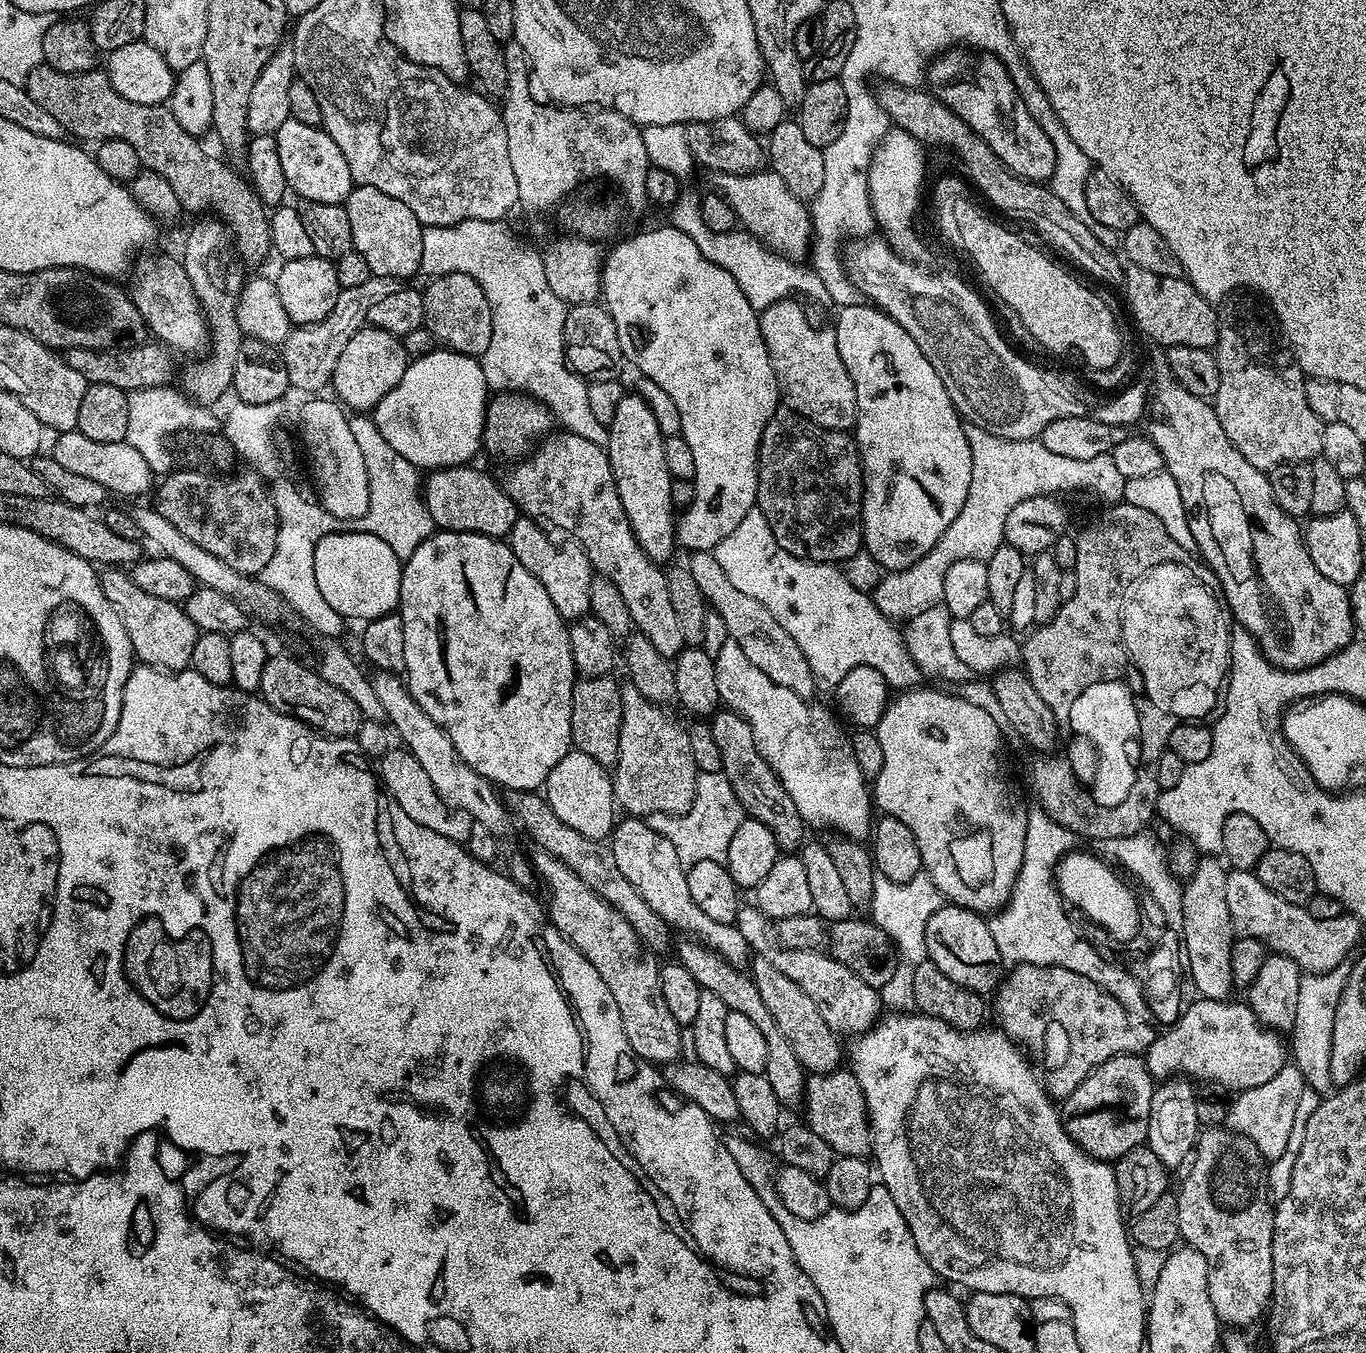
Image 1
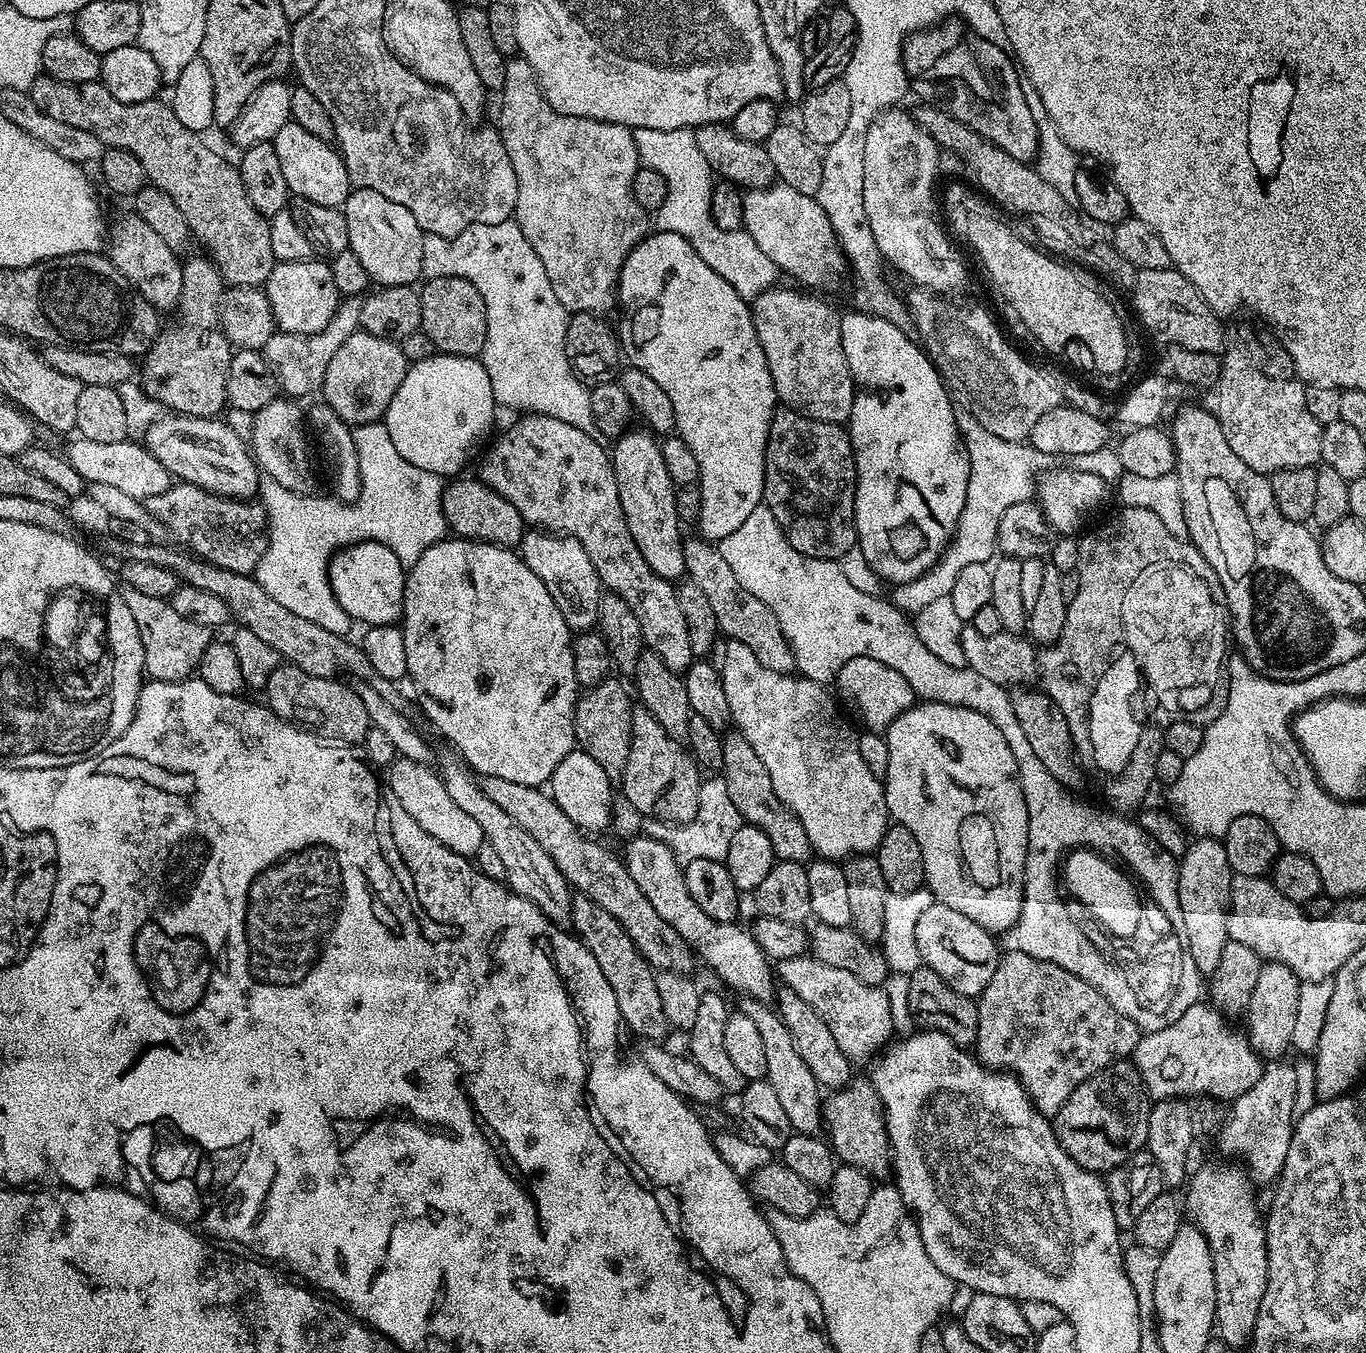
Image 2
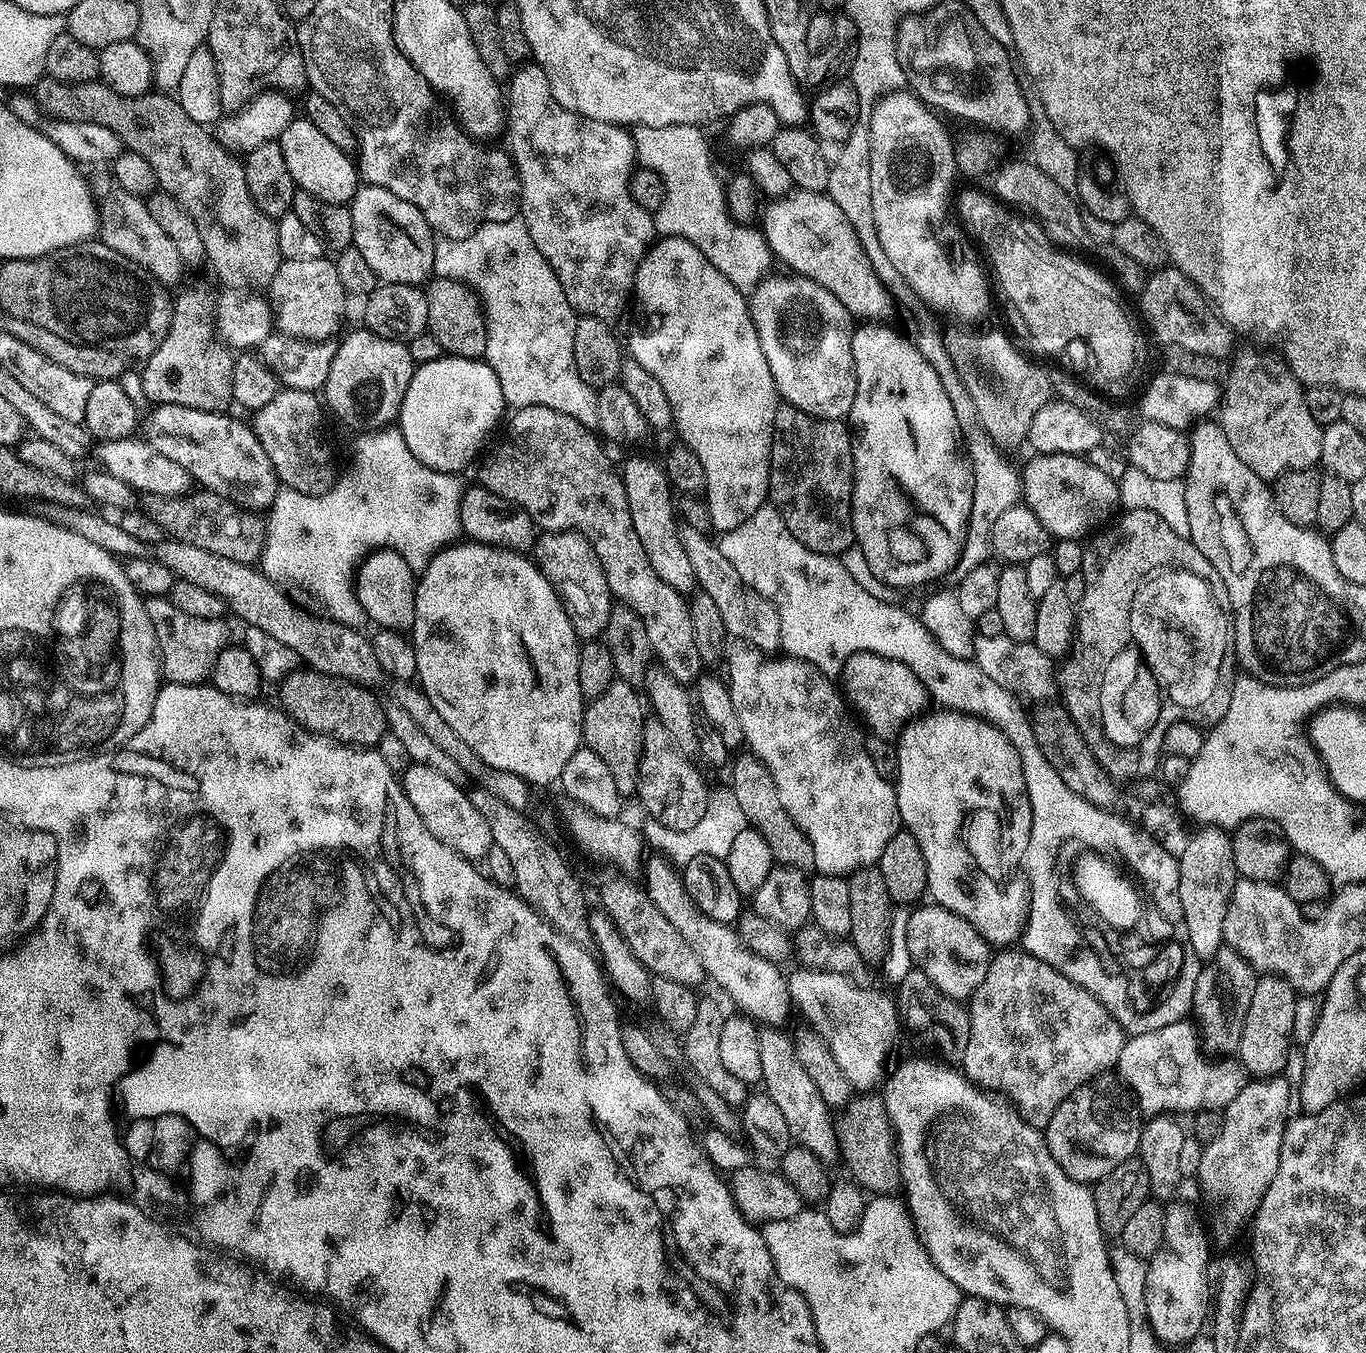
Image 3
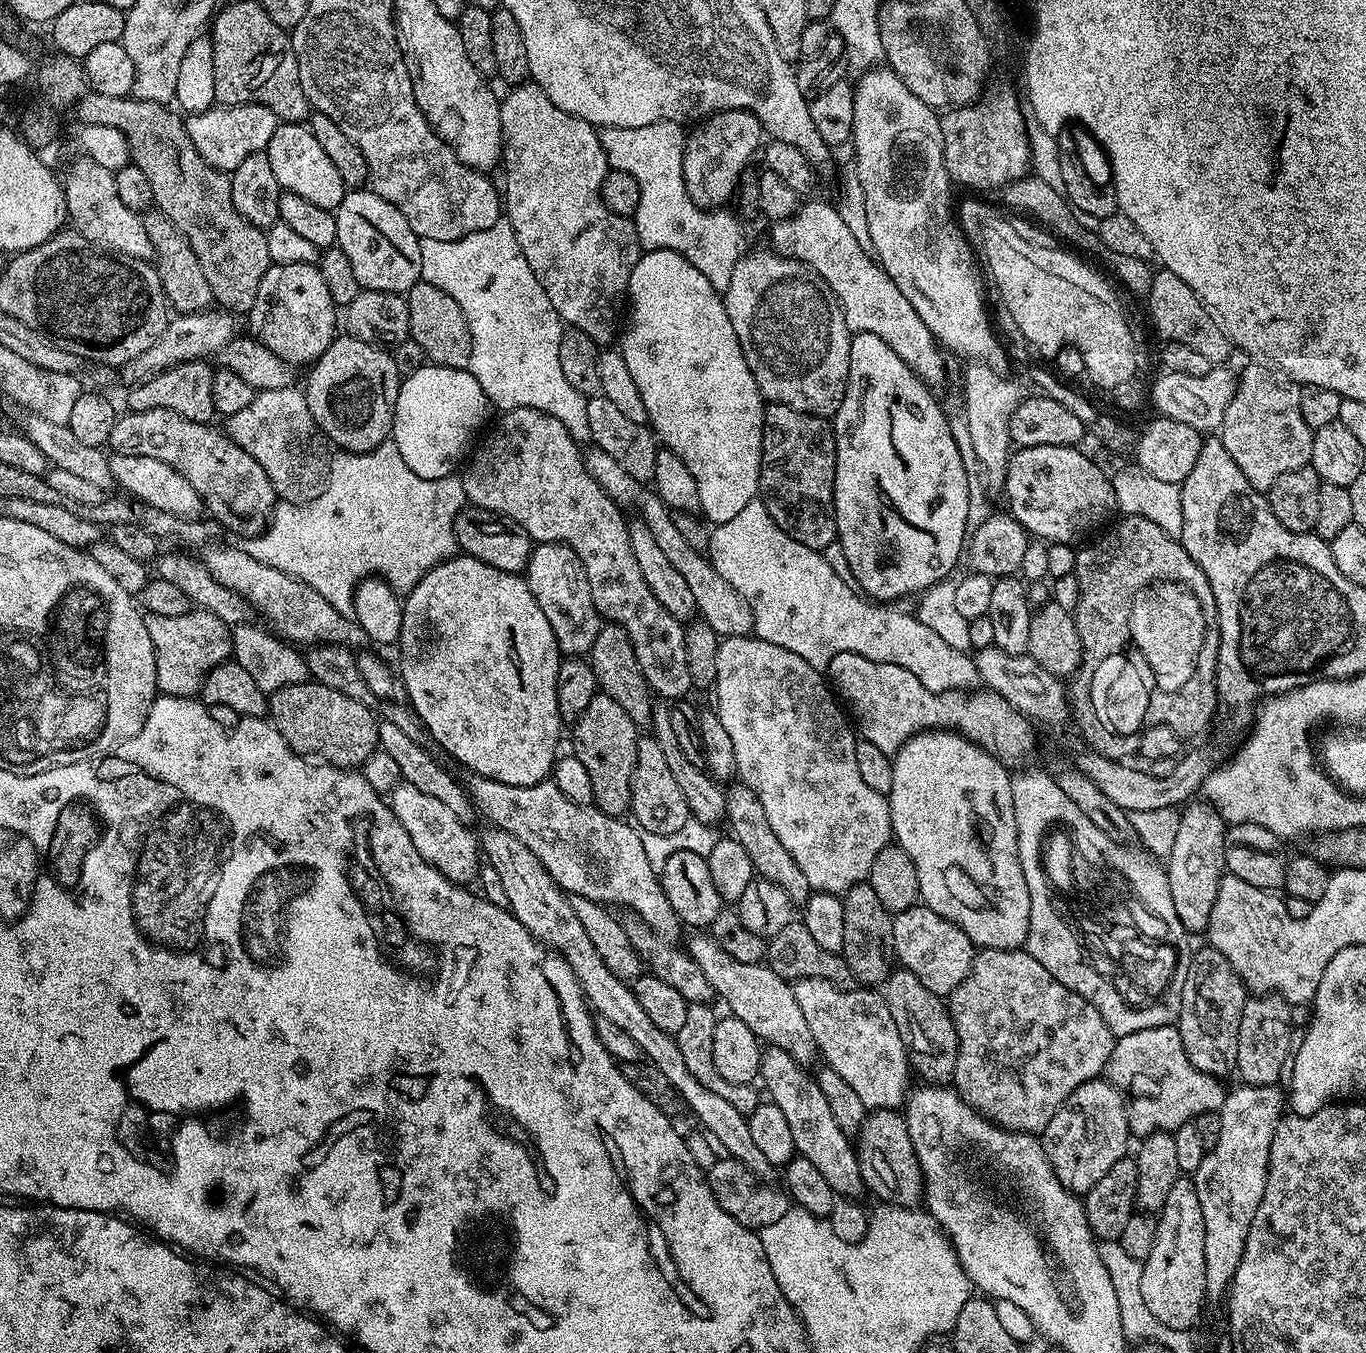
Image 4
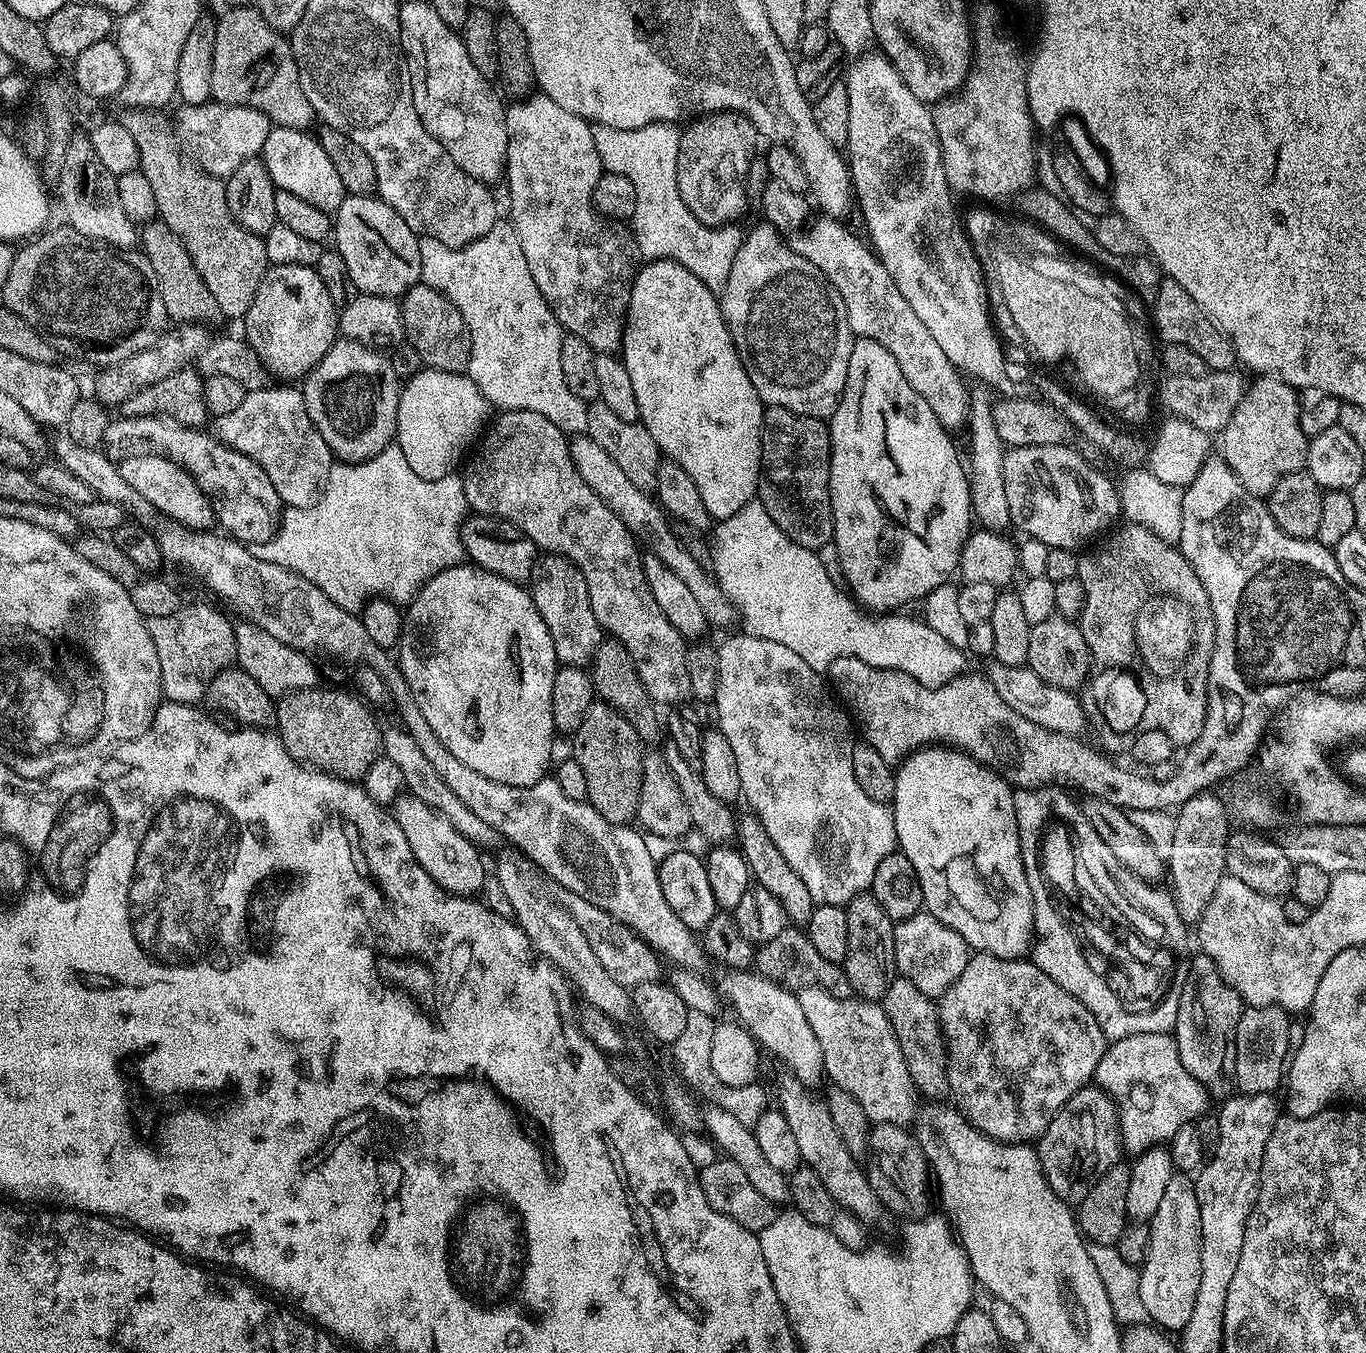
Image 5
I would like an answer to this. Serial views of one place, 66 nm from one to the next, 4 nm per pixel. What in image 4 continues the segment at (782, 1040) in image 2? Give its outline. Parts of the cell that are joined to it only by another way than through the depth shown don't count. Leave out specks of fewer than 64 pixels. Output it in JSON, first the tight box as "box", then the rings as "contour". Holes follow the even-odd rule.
{"box":[760,1047,865,1198],"contour":[[[765,1047],[760,1053],[760,1075],[764,1080],[763,1091],[769,1092],[771,1103],[782,1110],[786,1122],[790,1122],[790,1134],[794,1134],[794,1146],[797,1153],[810,1162],[826,1178],[826,1183],[840,1198],[860,1198],[865,1195],[864,1179],[860,1173],[853,1141],[834,1122],[830,1106],[826,1102],[826,1094],[818,1086],[815,1075],[806,1073],[805,1065],[798,1063],[786,1050]]]}

